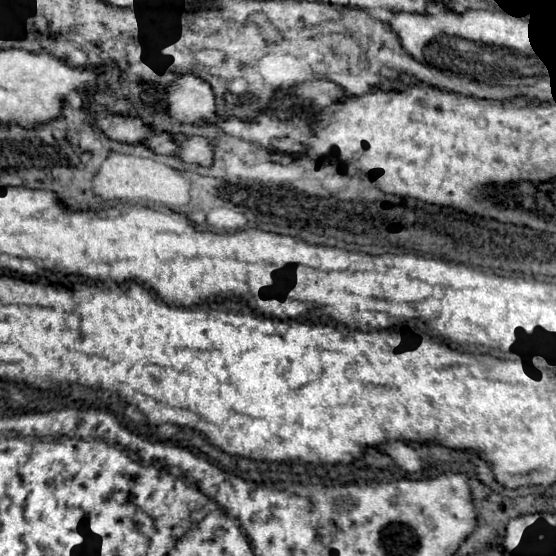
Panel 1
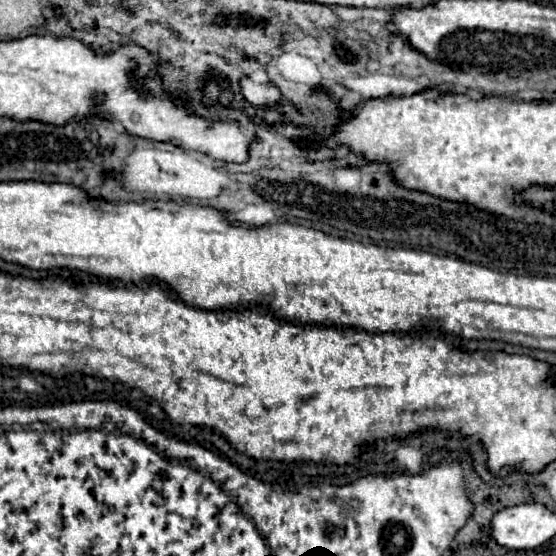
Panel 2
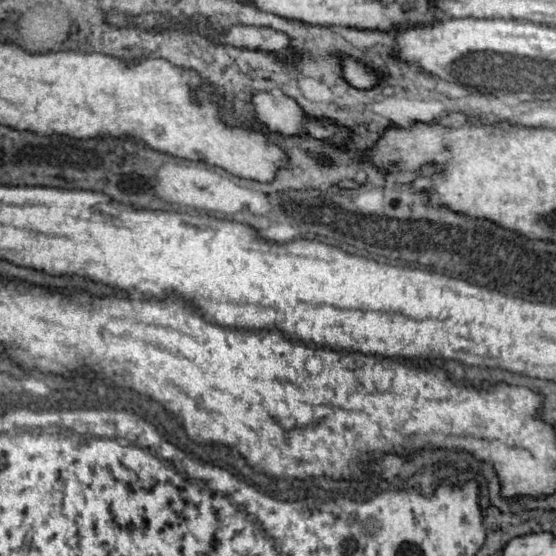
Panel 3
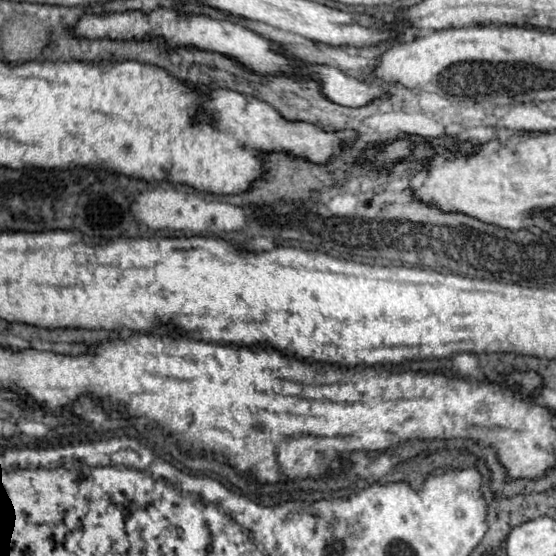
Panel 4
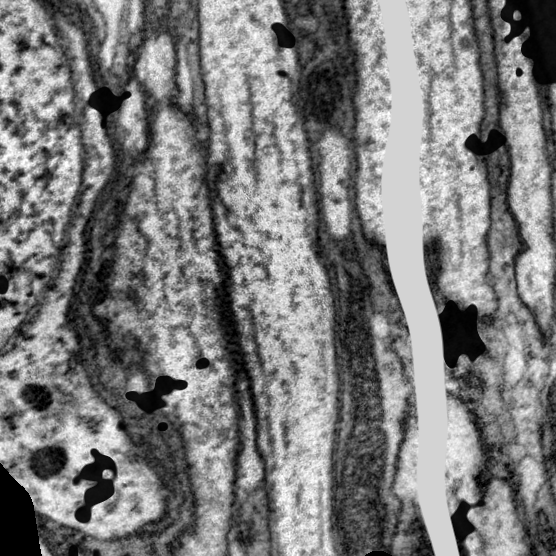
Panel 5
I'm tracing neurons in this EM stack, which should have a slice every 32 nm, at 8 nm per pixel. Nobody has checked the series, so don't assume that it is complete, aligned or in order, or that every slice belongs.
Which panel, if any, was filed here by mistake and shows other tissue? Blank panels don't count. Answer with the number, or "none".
none

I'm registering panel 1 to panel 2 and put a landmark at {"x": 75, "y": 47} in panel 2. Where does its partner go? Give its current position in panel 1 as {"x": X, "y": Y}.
{"x": 50, "y": 57}

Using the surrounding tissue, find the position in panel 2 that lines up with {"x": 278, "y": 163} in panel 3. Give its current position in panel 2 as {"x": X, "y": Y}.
{"x": 257, "y": 145}

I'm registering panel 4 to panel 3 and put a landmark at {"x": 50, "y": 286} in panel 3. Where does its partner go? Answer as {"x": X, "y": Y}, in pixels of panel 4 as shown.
{"x": 45, "y": 337}

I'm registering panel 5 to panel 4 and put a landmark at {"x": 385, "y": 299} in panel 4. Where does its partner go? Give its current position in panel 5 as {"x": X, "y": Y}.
{"x": 307, "y": 371}

